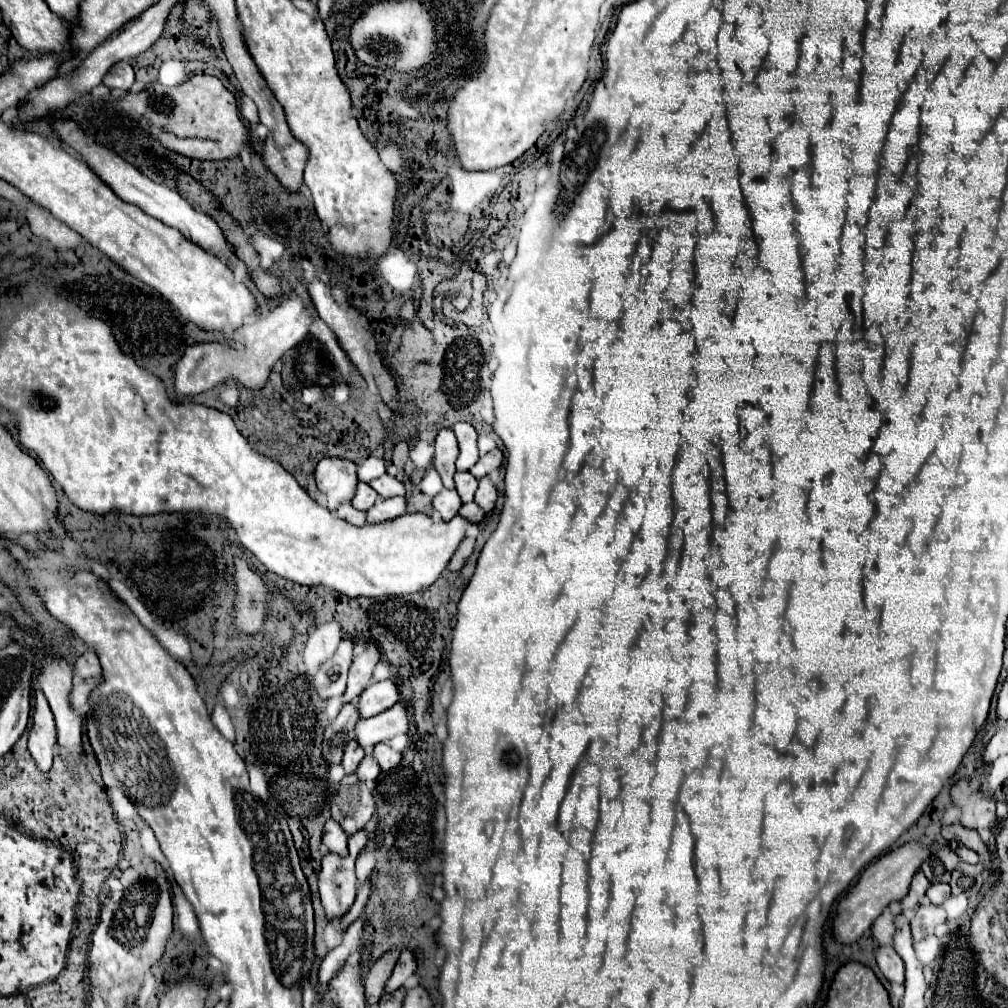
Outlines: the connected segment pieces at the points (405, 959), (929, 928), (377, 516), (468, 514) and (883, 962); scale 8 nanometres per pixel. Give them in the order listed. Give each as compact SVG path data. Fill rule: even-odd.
M404 949L398 957L398 963L392 971L392 977L386 983L386 993L394 993L396 989L400 989L404 985L404 981L414 973L416 963L414 963L414 955L410 949Z
M922 905L922 907L916 909L914 915L912 915L912 921L910 921L910 925L912 925L912 935L914 935L914 925L916 925L916 923L924 929L926 935L930 935L930 933L934 933L934 927L936 927L942 919L944 919L942 909L934 907L934 905L928 905L928 907Z
M390 497L390 499L378 499L366 511L366 519L368 519L368 523L380 523L380 521L388 521L398 515L404 515L404 513L406 513L406 499Z
M466 503L466 505L462 505L460 511L458 511L458 515L460 515L460 517L466 517L466 519L472 521L472 523L480 523L480 521L484 519L484 511L482 511L476 503Z
M892 945L880 947L878 953L876 953L876 961L878 961L882 975L890 983L902 985L902 981L904 981L904 961L902 961L902 957L898 957L898 953L894 951Z

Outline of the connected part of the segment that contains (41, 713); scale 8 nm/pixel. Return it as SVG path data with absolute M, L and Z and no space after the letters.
M36 689L36 709L34 709L34 725L28 737L28 751L36 761L38 769L48 773L54 761L54 745L56 745L56 725L54 715L48 707L48 701L40 689Z

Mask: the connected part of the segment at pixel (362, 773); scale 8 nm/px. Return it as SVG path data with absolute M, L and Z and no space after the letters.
M366 755L366 757L362 759L362 763L358 765L358 769L356 769L356 775L358 775L358 779L360 779L362 783L374 781L374 779L378 777L378 773L380 773L380 767L378 767L378 763L376 763L370 755Z

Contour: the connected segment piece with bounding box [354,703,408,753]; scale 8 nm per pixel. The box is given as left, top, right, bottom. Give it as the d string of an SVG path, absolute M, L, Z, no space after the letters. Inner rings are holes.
M396 703L394 707L370 717L370 719L360 719L358 725L354 727L356 741L362 745L366 753L372 751L376 743L390 741L398 733L408 731L408 713L404 703Z

